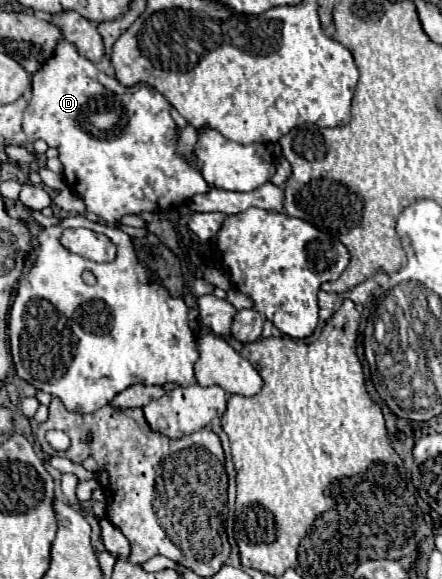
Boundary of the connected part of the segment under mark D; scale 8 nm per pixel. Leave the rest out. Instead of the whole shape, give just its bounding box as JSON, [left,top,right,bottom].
[23,39,209,223]

